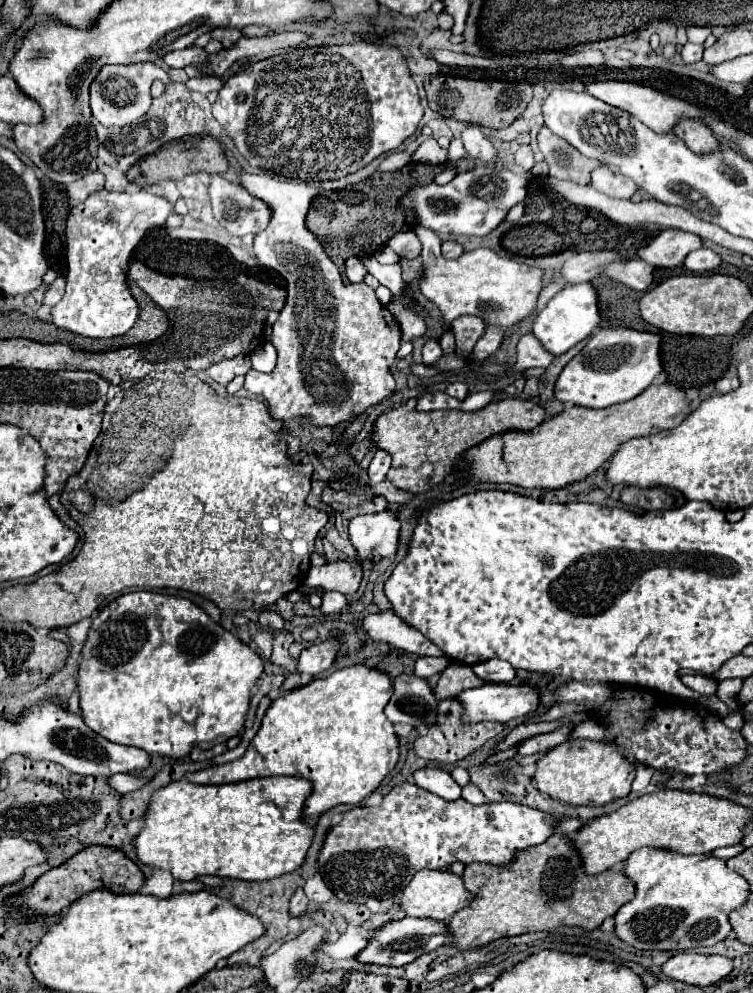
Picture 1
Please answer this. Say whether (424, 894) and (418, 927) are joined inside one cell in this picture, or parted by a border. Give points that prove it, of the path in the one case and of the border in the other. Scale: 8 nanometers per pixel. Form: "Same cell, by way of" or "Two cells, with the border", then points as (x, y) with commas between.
Two cells, with the border (406, 917), (434, 918), (434, 920), (439, 920), (440, 922), (447, 923)

